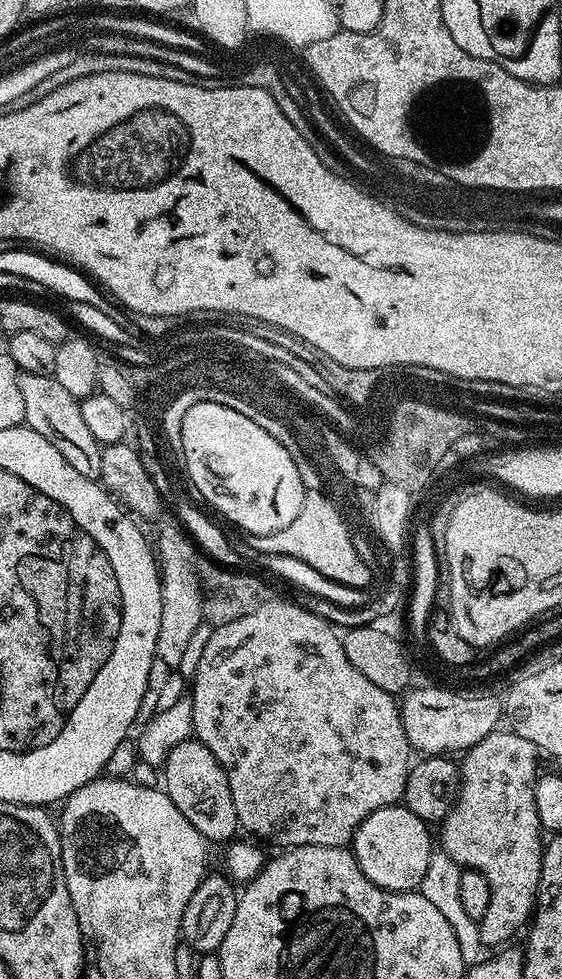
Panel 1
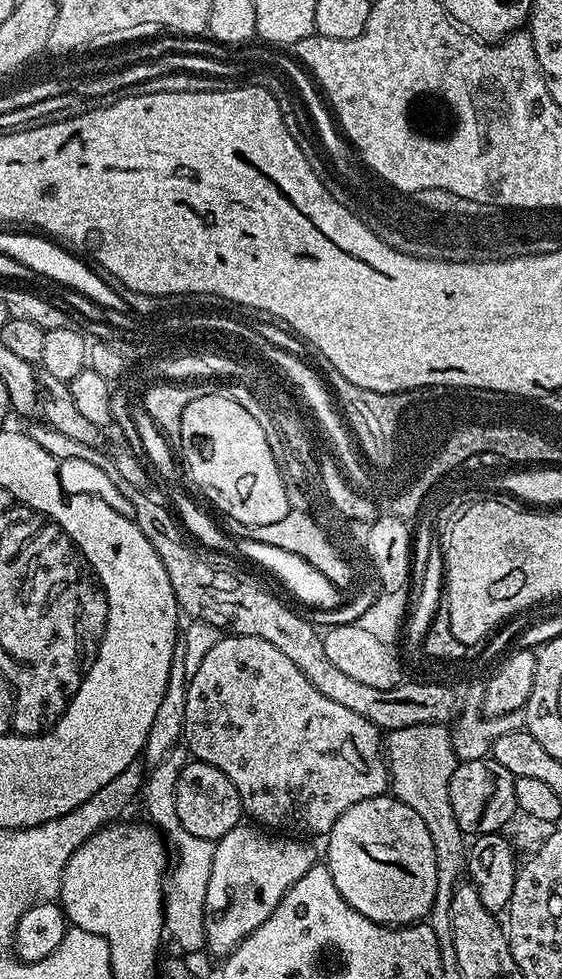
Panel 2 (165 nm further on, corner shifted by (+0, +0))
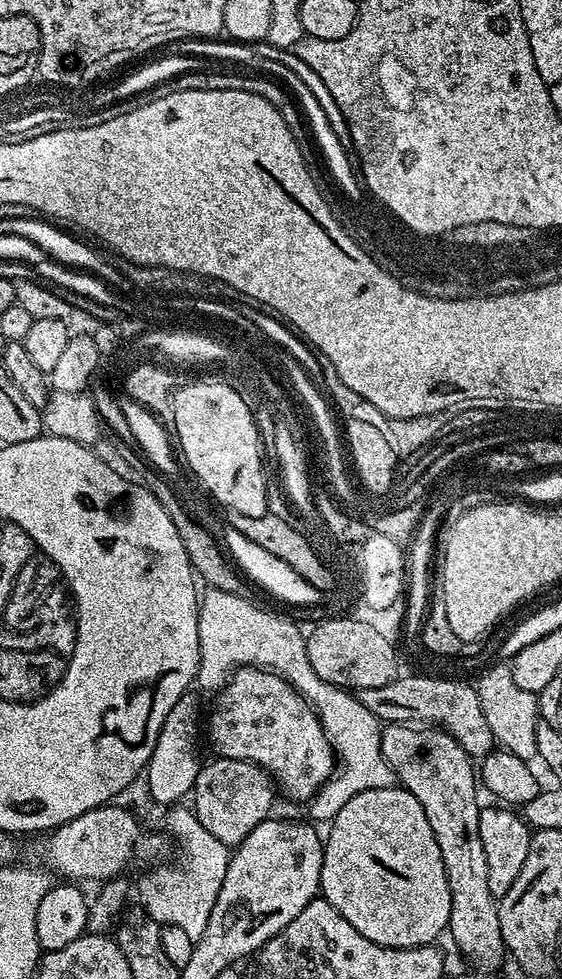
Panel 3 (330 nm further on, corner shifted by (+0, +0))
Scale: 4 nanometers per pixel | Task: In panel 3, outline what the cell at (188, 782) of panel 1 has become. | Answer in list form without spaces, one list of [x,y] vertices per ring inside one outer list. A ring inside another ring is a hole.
[[[212,758],[205,763],[190,793],[190,804],[198,822],[218,838],[218,842],[237,846],[259,823],[269,818],[272,811],[274,781],[264,769],[245,760]]]

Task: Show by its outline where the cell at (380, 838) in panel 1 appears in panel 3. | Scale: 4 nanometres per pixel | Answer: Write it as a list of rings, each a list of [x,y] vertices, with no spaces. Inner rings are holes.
[[[399,786],[366,790],[362,794],[350,798],[350,802],[346,802],[346,806],[342,806],[342,810],[338,810],[338,814],[331,820],[329,828],[332,829],[328,834],[326,832],[326,839],[323,841],[324,857],[322,858],[319,889],[323,899],[328,900],[330,906],[334,906],[334,910],[338,910],[338,914],[342,914],[342,918],[346,918],[346,922],[350,922],[350,926],[354,926],[354,930],[358,930],[358,934],[370,938],[370,942],[378,942],[378,946],[421,948],[423,944],[435,945],[436,939],[440,935],[442,937],[445,935],[448,926],[450,886],[446,882],[446,866],[442,866],[442,850],[438,850],[438,842],[434,842],[434,830],[430,830],[430,822],[426,822],[426,814],[422,811],[422,802],[418,802],[418,798],[414,798],[414,794],[410,794]]]

